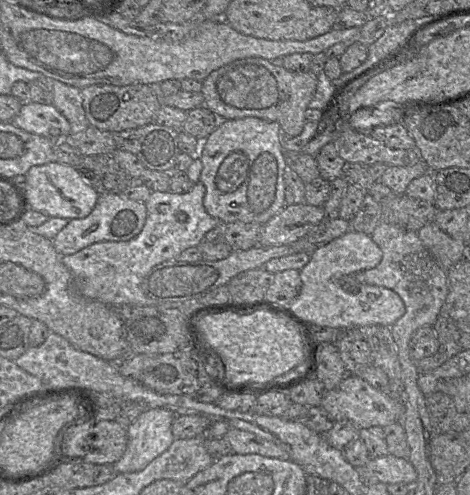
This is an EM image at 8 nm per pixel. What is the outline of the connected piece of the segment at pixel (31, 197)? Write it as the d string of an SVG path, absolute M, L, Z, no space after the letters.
M49 162L31 167L25 175L26 184L23 185L26 194L26 211L30 209L46 215L48 218L82 219L88 216L98 200L99 194L87 184L75 167Z

